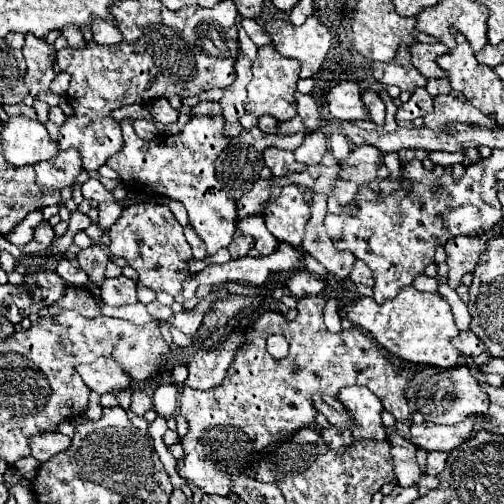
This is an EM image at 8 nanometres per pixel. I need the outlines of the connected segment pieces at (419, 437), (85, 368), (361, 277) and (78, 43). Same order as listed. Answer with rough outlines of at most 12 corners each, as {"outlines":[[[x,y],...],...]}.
{"outlines":[[[486,417],[458,425],[410,427],[410,441],[428,451],[452,451]],[[112,359],[78,365],[84,383],[104,395],[130,387],[130,375]],[[362,261],[354,263],[350,273],[356,285],[374,285],[370,269]],[[76,27],[62,29],[72,49],[86,47],[86,39]]]}

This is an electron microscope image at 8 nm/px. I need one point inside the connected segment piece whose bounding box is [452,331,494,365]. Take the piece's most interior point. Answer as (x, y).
(466, 342)

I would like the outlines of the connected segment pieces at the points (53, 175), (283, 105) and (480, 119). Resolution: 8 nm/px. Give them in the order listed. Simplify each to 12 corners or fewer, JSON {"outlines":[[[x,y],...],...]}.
{"outlines":[[[78,149],[58,151],[36,167],[36,183],[64,189],[82,171]],[[272,45],[252,63],[246,111],[296,115],[298,61]],[[460,91],[434,97],[424,115],[430,129],[450,129],[450,123],[498,129]]]}

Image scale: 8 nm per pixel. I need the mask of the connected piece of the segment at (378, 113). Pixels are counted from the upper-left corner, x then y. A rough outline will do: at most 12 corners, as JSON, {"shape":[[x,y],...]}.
{"shape":[[372,89],[362,93],[362,101],[374,123],[384,123],[384,103]]}

